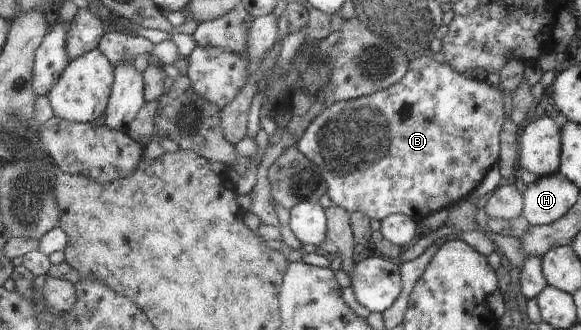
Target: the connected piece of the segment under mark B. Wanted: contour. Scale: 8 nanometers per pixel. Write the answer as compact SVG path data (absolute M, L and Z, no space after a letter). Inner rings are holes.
M423 53L410 59L405 75L395 85L349 101L332 102L310 123L295 146L317 166L317 170L326 182L328 198L332 200L332 204L347 210L350 215L362 213L370 220L381 221L393 214L403 214L419 224L423 218L432 213L448 209L464 200L484 180L488 170L499 162L500 133L505 120L501 88L493 88L486 80L472 78L465 73L457 73L450 65L438 63L434 61L431 54Z

